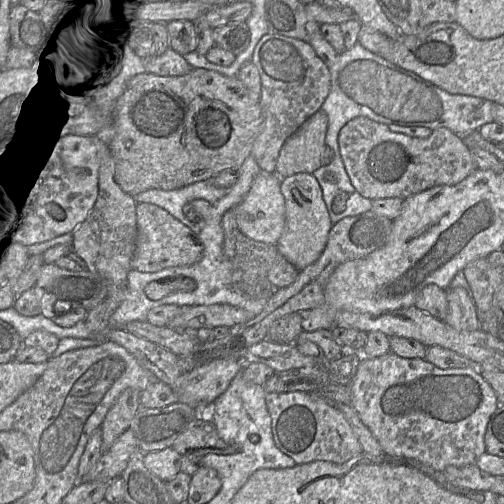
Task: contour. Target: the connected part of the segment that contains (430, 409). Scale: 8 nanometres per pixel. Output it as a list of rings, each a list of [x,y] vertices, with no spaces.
[[[392,351],[376,358],[363,358],[358,366],[356,375],[350,384],[350,388],[352,393],[350,405],[358,413],[361,421],[372,432],[385,454],[395,458],[417,460],[435,470],[440,471],[443,471],[449,465],[465,466],[469,464],[475,464],[478,457],[486,452],[484,436],[487,424],[491,415],[500,404],[497,395],[490,384],[480,375],[478,370],[472,366],[442,369],[428,362],[424,358],[403,358]]]

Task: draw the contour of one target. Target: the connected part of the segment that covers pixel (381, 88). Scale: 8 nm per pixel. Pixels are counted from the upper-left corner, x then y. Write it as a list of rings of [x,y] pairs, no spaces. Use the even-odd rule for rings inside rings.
[[[359,42],[339,54],[330,67],[330,75],[330,93],[321,109],[328,117],[325,143],[333,150],[334,158],[330,164],[320,166],[312,173],[322,188],[330,219],[333,217],[330,210],[336,194],[342,191],[352,194],[356,191],[346,172],[338,144],[339,131],[350,120],[363,116],[387,126],[417,126],[432,131],[447,128],[457,135],[478,131],[482,125],[494,120],[494,102],[474,96],[450,94],[386,58],[370,52]],[[327,173],[334,175],[333,181],[326,180]]]

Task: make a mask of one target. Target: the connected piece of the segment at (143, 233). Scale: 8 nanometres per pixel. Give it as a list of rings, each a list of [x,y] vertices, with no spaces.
[[[153,204],[136,207],[138,236],[131,268],[139,272],[155,273],[171,267],[188,267],[202,258],[203,246],[197,235],[166,210]]]

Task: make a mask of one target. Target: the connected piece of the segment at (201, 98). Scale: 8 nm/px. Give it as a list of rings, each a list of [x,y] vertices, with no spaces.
[[[192,68],[182,76],[138,75],[115,107],[115,135],[109,144],[115,181],[125,193],[135,197],[149,189],[179,189],[224,170],[239,168],[251,154],[261,122],[260,95],[250,91],[237,77],[202,68]]]

